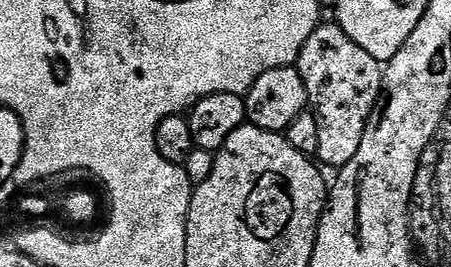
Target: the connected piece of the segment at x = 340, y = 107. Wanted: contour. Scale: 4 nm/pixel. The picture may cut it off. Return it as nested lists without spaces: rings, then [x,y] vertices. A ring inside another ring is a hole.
[[[338,24],[330,25],[319,25],[313,36],[305,40],[297,69],[301,80],[305,80],[310,113],[317,120],[318,161],[324,167],[342,168],[357,156],[357,148],[361,148],[361,136],[365,136],[367,121],[383,93],[385,70],[365,48],[353,44]]]

